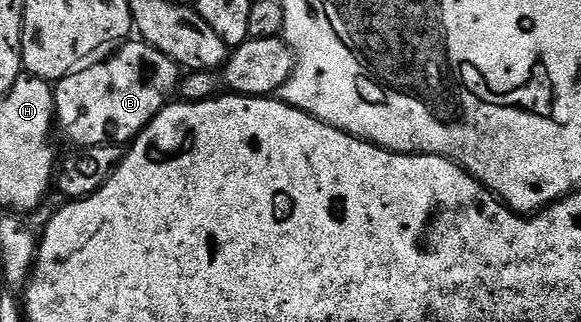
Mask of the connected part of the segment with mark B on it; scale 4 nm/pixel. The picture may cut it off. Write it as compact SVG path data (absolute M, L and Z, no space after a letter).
M126 41L115 51L118 52L111 59L106 59L103 63L91 62L89 65L79 66L53 84L57 130L60 135L62 131L64 138L71 139L75 148L91 147L107 141L119 145L129 144L161 113L173 96L170 94L179 90L180 68L171 59L164 57L160 49L152 49L141 41Z

